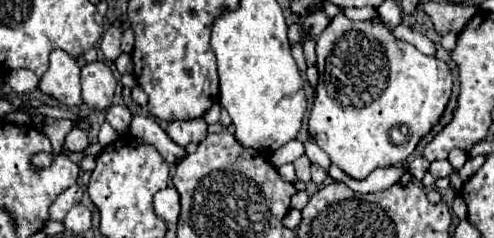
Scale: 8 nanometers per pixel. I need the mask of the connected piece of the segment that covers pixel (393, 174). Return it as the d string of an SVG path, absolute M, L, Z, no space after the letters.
M332 165L330 171L328 171L328 175L330 175L332 179L336 179L336 181L348 185L352 191L358 191L358 193L372 193L372 191L384 191L384 189L388 189L388 187L394 185L406 171L408 171L406 165L402 165L402 167L384 167L384 169L372 171L366 179L356 181L356 179L344 175L342 169L338 169L336 165Z

